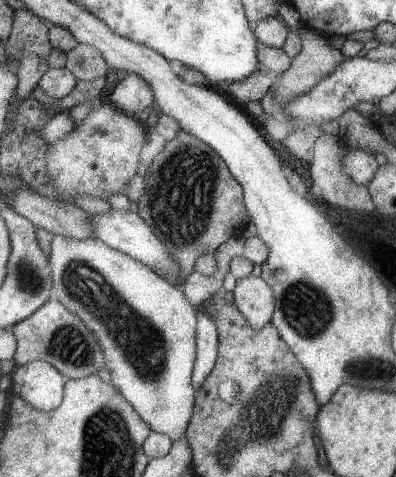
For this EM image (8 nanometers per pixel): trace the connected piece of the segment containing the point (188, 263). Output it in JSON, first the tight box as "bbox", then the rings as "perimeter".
{"bbox":[137,129,249,287],"perimeter":[[[184,129],[178,130],[176,136],[167,141],[164,150],[154,157],[144,180],[144,194],[137,202],[138,213],[155,231],[155,235],[167,245],[172,258],[180,264],[178,287],[181,287],[184,280],[195,271],[196,260],[200,256],[216,252],[221,244],[230,238],[238,237],[249,231],[243,185],[235,179],[227,162],[215,152],[211,145]]]}

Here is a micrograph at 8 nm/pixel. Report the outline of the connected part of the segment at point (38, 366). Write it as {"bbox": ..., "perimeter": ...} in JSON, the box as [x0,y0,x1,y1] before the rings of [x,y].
{"bbox":[10,360,70,413],"perimeter":[[[37,360],[15,370],[10,390],[47,413],[64,404],[68,382],[70,378],[55,365]]]}

